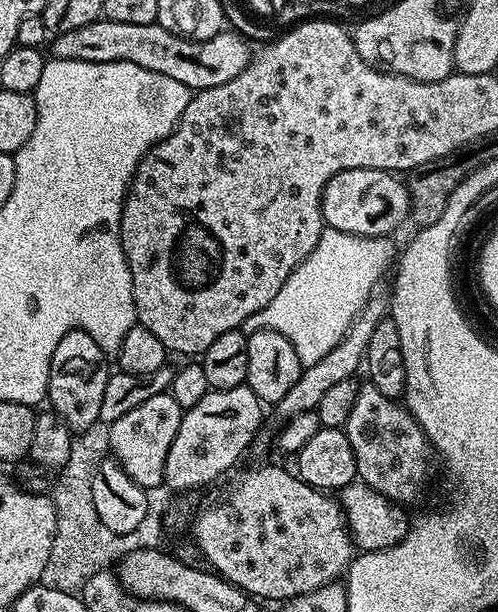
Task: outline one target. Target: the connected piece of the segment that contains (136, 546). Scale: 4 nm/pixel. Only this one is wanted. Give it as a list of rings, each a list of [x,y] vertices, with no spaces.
[[[99,421],[91,428],[78,431],[74,435],[67,464],[62,466],[57,476],[59,478],[55,490],[51,492],[53,506],[56,508],[56,530],[47,565],[43,568],[40,585],[71,592],[73,588],[71,582],[80,586],[95,572],[120,561],[131,552],[154,550],[163,544],[161,542],[165,512],[173,497],[169,488],[163,484],[146,490],[148,508],[137,529],[119,534],[99,519],[99,512],[96,511],[95,502],[92,499],[91,480],[98,464],[108,457],[109,448],[108,423]]]

